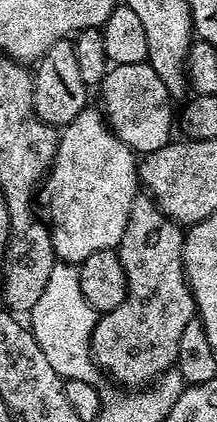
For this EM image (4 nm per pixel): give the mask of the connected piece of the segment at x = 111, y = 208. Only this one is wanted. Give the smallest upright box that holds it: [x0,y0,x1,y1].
[39,105,139,265]

